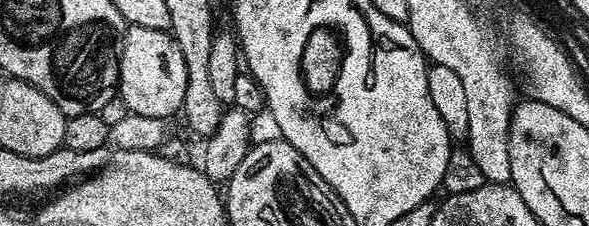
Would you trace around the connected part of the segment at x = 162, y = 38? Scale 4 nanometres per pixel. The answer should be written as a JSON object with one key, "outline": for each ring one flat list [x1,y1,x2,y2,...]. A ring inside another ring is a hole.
{"outline":[[128,25,127,34,123,37,123,50,119,56,119,88,117,90,117,96,125,103,128,113,171,119,174,113,176,116,183,108,186,82,185,55,181,55,181,47,177,47,170,32]]}

